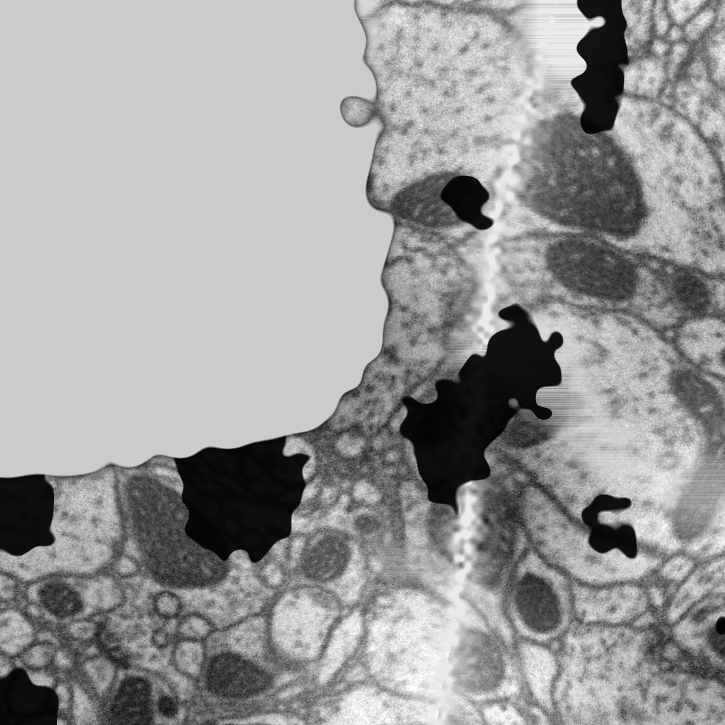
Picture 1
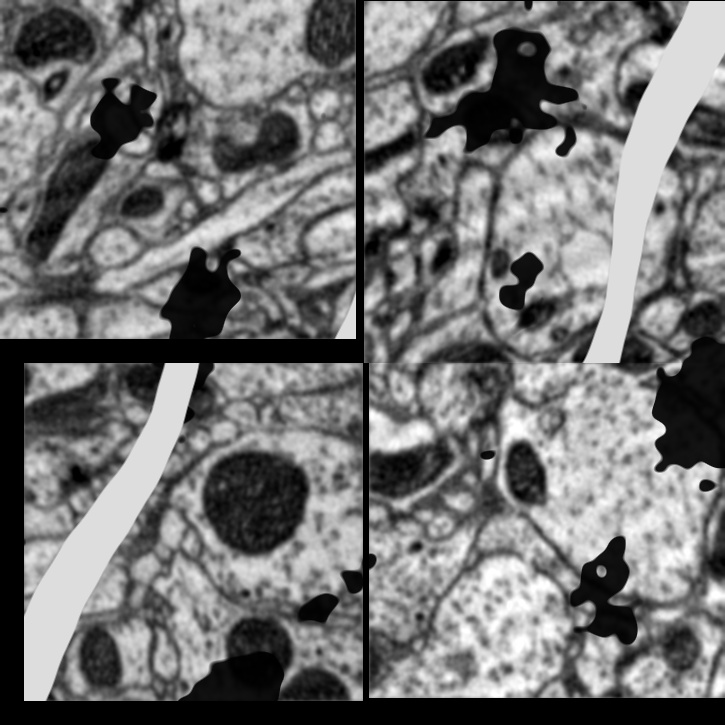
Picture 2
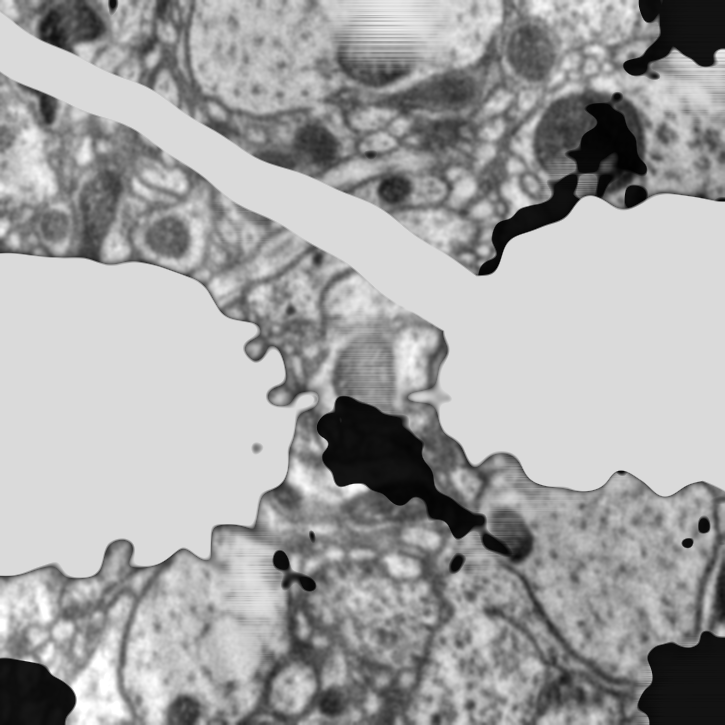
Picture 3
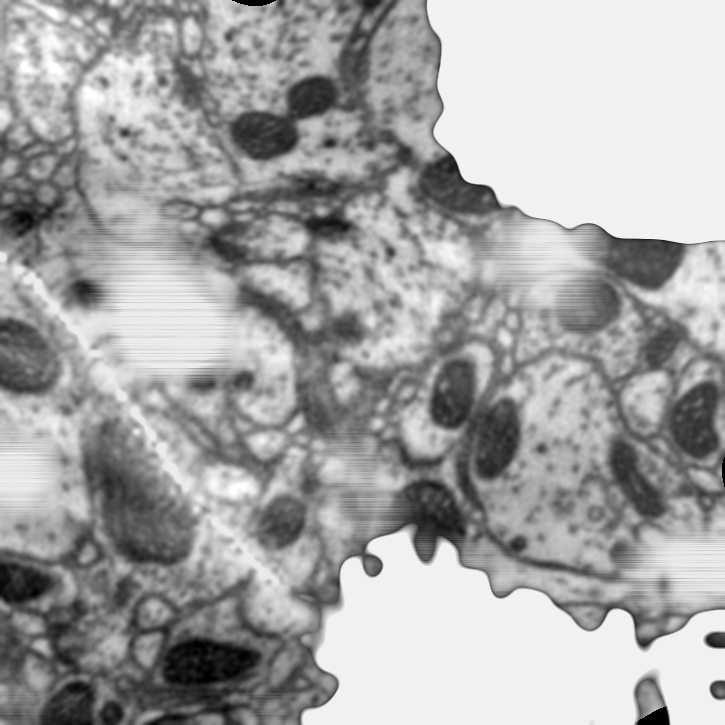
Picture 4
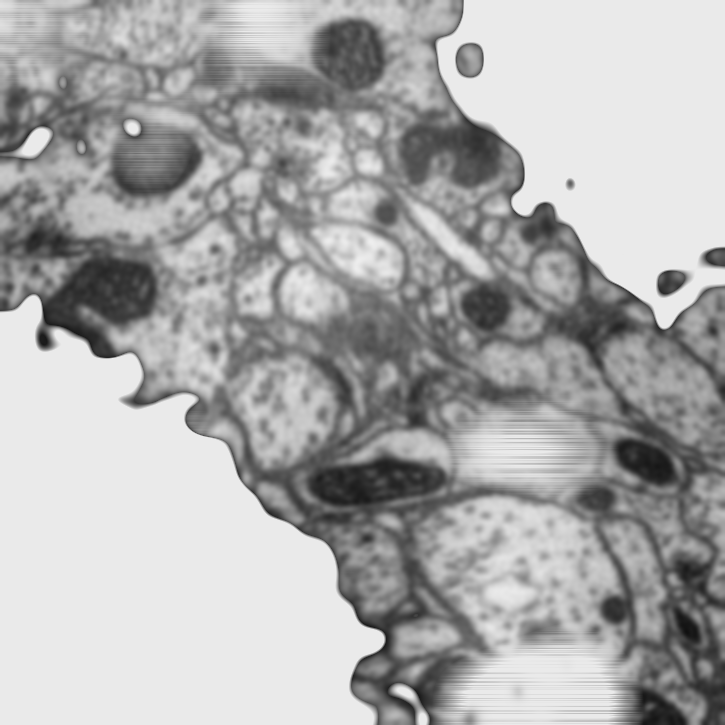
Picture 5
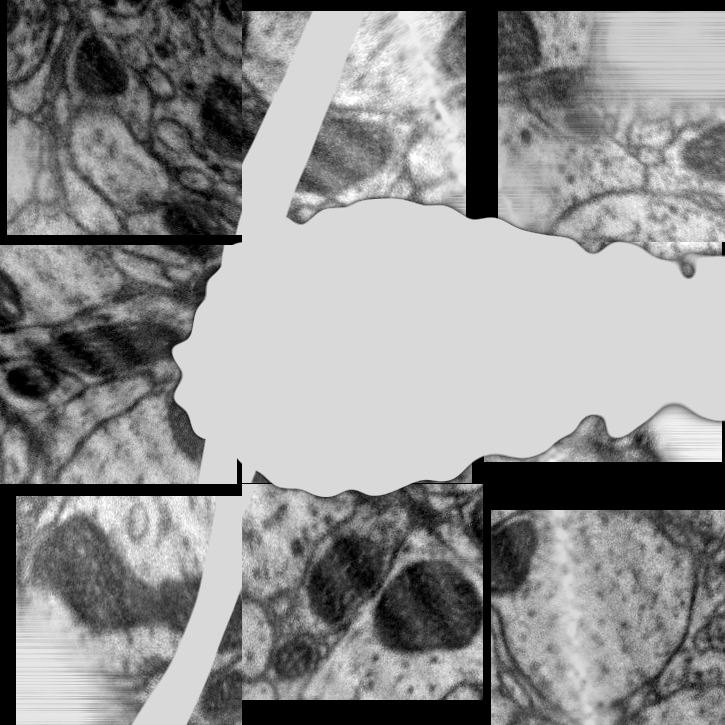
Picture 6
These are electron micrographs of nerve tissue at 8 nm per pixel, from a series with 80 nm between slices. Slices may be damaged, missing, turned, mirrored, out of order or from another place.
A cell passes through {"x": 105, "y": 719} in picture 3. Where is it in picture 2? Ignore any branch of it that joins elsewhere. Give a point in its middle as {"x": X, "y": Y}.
{"x": 459, "y": 289}

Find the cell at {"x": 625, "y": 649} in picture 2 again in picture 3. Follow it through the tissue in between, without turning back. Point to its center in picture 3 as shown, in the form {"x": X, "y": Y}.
{"x": 582, "y": 719}

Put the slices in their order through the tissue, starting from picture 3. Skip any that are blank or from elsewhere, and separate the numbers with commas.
3, 2, 5, 4, 1, 6

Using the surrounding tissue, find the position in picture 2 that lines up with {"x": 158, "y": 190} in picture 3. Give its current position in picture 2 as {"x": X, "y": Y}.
{"x": 142, "y": 161}

